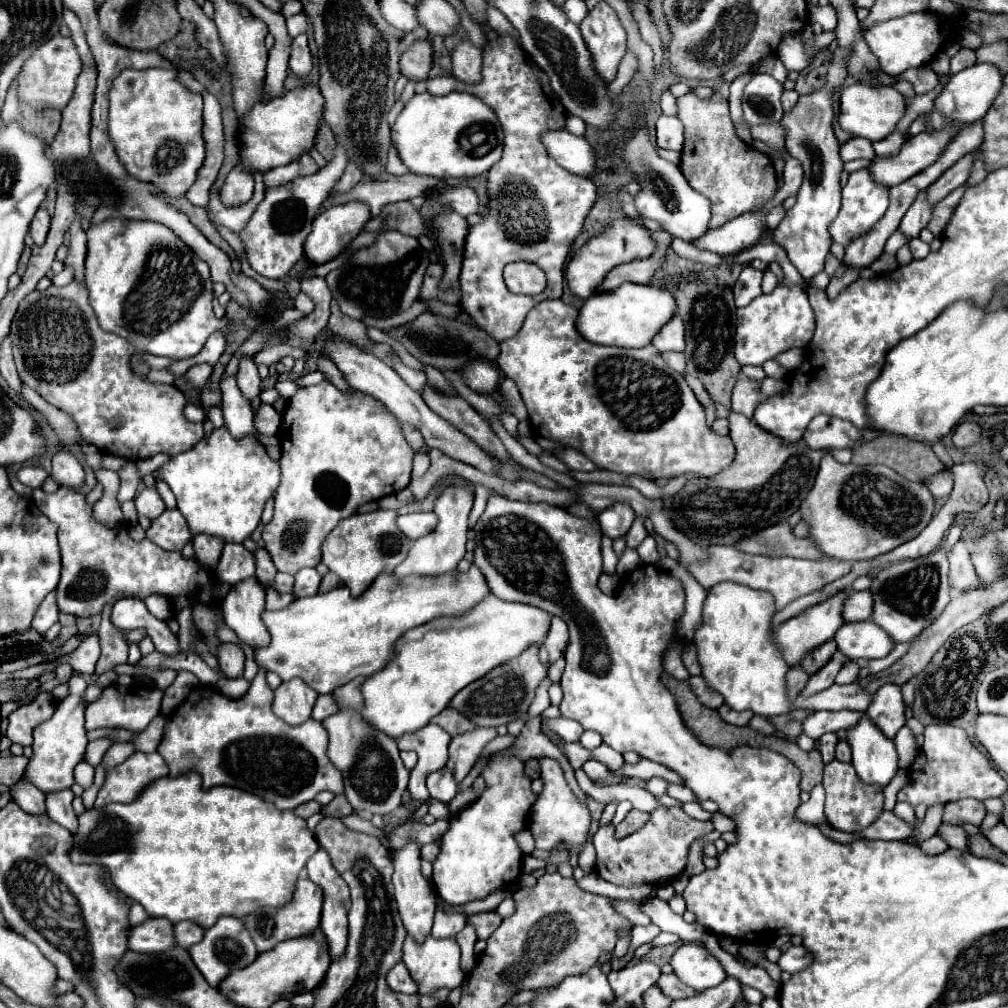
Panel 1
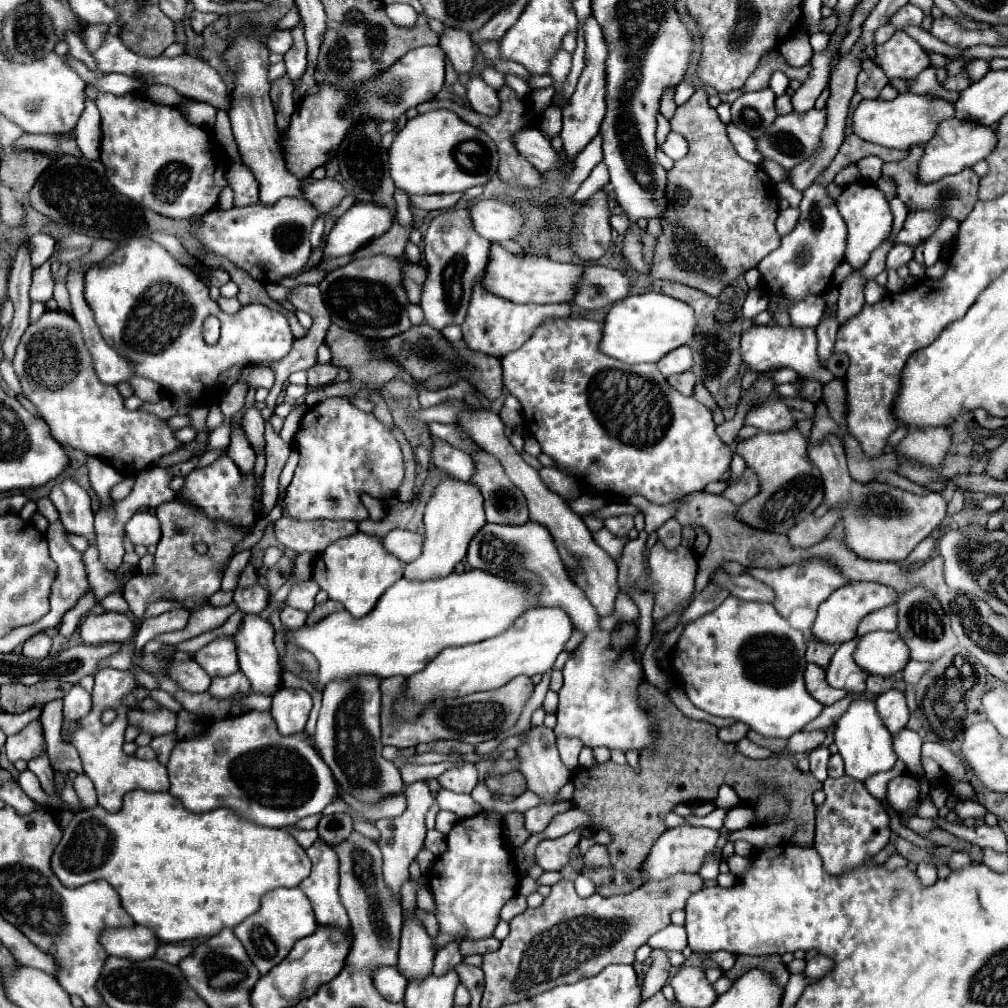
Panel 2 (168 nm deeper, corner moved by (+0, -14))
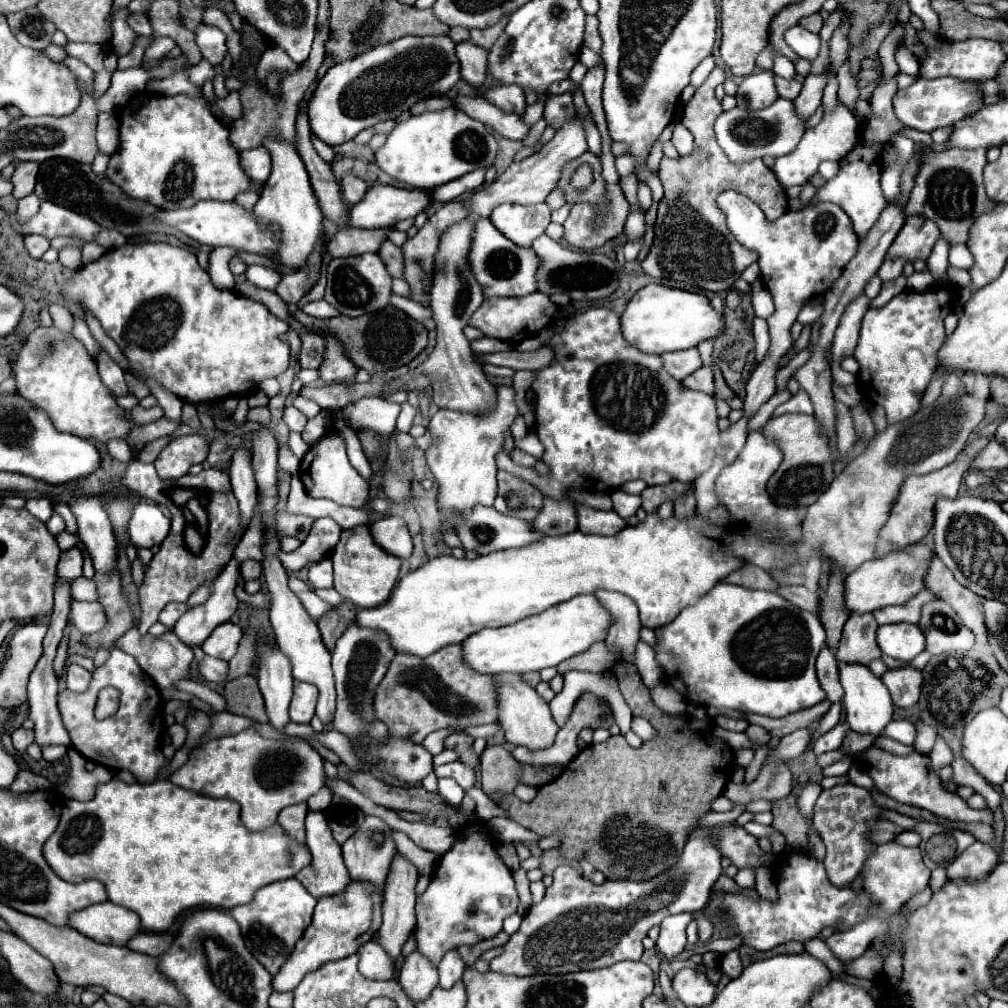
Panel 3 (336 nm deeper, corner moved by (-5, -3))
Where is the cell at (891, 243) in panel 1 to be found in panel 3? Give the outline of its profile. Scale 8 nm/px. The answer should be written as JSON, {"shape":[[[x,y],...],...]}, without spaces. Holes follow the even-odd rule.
{"shape":[[[904,274],[900,275],[893,281],[883,283],[882,288],[878,296],[871,300],[871,308],[883,307],[891,298],[904,291],[907,287],[907,278]]]}

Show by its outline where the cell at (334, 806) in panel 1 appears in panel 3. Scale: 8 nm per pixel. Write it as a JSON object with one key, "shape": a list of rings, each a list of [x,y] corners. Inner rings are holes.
{"shape":[[[333,796],[333,802],[325,810],[325,816],[327,816],[327,824],[333,832],[333,838],[339,844],[343,844],[353,832],[357,832],[357,828],[361,826],[361,822],[365,818],[365,814],[357,806],[349,804],[347,800],[343,800],[339,796]]]}

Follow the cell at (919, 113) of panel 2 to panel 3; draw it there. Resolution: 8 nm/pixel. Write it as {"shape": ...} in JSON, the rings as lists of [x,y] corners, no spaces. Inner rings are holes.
{"shape":[[[953,76],[949,78],[917,78],[909,88],[897,90],[893,96],[893,110],[901,124],[907,128],[919,130],[919,132],[933,132],[935,128],[953,126],[957,120],[977,112],[977,108],[983,106],[983,96],[977,88],[977,82],[971,80],[957,80]]]}

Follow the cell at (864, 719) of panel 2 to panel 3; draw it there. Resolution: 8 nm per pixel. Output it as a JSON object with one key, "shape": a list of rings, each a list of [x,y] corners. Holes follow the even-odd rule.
{"shape":[[[841,664],[839,676],[841,676],[841,686],[845,690],[843,710],[845,710],[845,722],[849,724],[849,728],[859,734],[881,736],[885,726],[893,720],[893,702],[881,678],[873,676],[871,670],[861,664]]]}

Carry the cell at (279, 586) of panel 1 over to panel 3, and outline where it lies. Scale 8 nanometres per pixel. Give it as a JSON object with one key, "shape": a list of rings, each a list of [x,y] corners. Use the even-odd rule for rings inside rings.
{"shape":[[[245,560],[241,564],[241,576],[243,576],[245,582],[247,580],[257,580],[261,576],[261,564],[255,562],[255,560]]]}

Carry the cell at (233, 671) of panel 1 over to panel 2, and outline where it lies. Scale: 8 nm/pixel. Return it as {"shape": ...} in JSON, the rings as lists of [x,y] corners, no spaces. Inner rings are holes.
{"shape":[[[218,637],[200,651],[194,653],[194,661],[210,675],[210,677],[228,677],[238,671],[236,645],[230,637]]]}

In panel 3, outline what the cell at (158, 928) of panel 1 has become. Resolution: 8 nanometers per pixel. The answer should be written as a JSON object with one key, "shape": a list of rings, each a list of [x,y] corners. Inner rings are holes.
{"shape":[[[103,902],[75,912],[75,916],[71,916],[69,928],[75,928],[77,932],[103,944],[125,946],[135,934],[139,934],[141,920],[129,908]]]}

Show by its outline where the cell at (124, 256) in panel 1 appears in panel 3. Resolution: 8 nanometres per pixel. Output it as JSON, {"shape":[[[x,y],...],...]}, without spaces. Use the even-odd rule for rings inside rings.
{"shape":[[[143,242],[143,244],[123,244],[119,248],[107,250],[97,262],[91,262],[83,268],[79,268],[73,278],[63,286],[61,294],[67,300],[77,302],[81,308],[87,308],[103,326],[105,334],[111,336],[117,346],[123,350],[123,354],[127,356],[133,372],[145,374],[145,376],[153,376],[155,380],[159,380],[165,388],[169,388],[175,396],[179,396],[183,402],[191,402],[191,404],[201,404],[201,402],[215,402],[221,400],[225,396],[231,394],[243,394],[247,390],[257,388],[257,384],[265,378],[275,378],[281,372],[285,372],[287,364],[289,364],[289,342],[285,342],[285,334],[289,332],[289,324],[285,324],[283,320],[279,320],[277,316],[273,316],[265,304],[245,298],[235,290],[219,290],[213,286],[209,274],[199,266],[195,254],[191,254],[189,250],[183,248],[175,248],[169,244],[151,244],[151,242]]]}

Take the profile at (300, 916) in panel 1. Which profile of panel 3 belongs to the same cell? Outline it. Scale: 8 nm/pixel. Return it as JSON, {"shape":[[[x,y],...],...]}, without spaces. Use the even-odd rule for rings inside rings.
{"shape":[[[287,878],[257,890],[253,902],[233,908],[231,916],[237,920],[249,952],[257,956],[269,974],[275,974],[293,952],[295,942],[301,938],[305,928],[311,924],[315,904],[317,900],[303,888],[303,884],[299,884],[297,878]]]}

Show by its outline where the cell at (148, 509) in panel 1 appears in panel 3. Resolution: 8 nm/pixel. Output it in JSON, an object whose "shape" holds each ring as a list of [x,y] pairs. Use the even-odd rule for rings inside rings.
{"shape":[[[141,500],[129,520],[129,538],[137,548],[151,548],[153,544],[161,544],[165,540],[169,528],[171,522],[163,510],[153,502]]]}

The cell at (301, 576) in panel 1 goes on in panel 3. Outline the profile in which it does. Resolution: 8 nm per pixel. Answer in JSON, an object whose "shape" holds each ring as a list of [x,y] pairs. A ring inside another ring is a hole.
{"shape":[[[325,558],[325,560],[317,562],[317,564],[311,564],[309,584],[313,588],[331,588],[333,586],[333,568],[331,568],[329,558]]]}

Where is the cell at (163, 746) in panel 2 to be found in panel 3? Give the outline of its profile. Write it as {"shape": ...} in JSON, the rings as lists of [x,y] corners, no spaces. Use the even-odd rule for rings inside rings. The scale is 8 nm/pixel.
{"shape":[[[173,724],[169,728],[169,736],[171,736],[171,746],[173,748],[181,748],[185,744],[185,738],[187,738],[187,730],[181,726],[181,724]]]}

